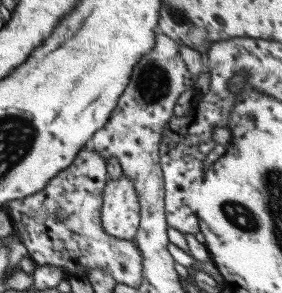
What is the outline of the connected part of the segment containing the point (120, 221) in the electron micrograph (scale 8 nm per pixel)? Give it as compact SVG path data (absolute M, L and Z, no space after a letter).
M127 176L109 180L102 191L102 228L117 239L131 240L139 223L139 200Z

